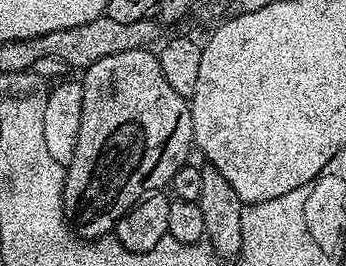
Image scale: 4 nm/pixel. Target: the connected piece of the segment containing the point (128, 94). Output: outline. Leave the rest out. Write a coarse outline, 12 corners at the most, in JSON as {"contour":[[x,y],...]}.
{"contour":[[152,49],[80,79],[61,199],[106,237],[194,149],[189,102]]}

